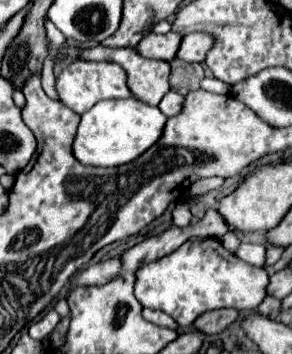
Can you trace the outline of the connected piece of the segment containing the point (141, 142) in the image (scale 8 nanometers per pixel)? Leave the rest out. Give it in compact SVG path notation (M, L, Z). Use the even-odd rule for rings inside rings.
M134 97L118 101L98 101L88 109L78 125L74 139L74 157L92 167L118 167L140 157L148 147L152 147L164 129L166 115L148 103L142 103Z

